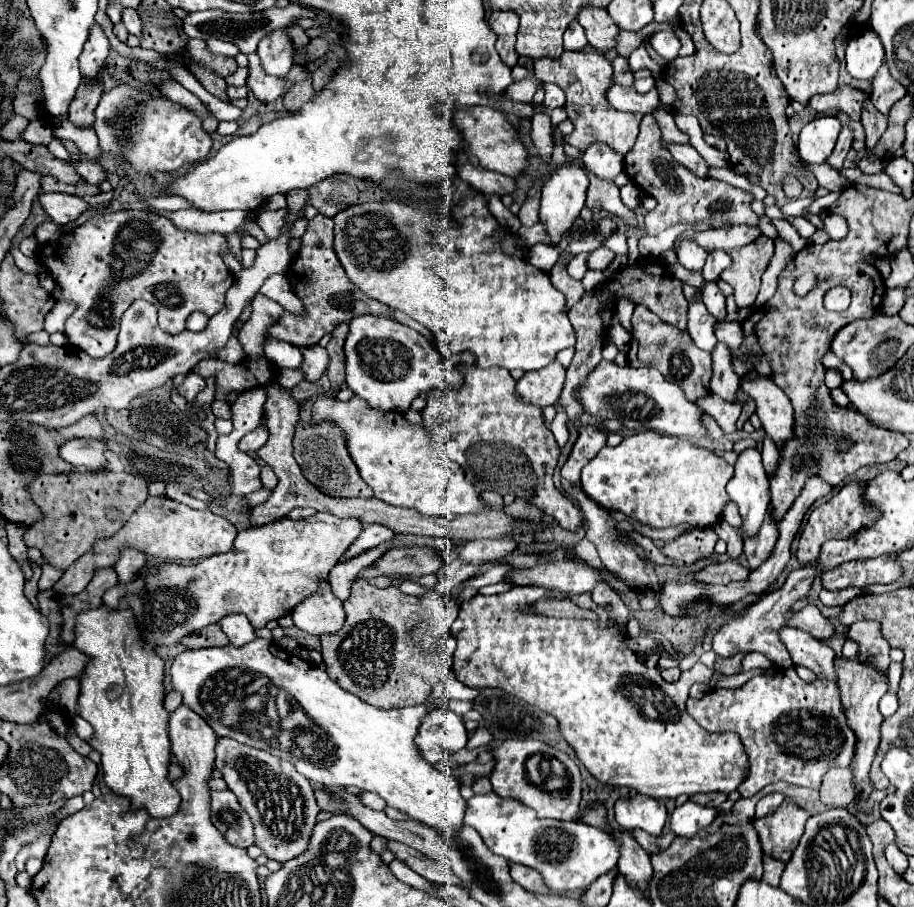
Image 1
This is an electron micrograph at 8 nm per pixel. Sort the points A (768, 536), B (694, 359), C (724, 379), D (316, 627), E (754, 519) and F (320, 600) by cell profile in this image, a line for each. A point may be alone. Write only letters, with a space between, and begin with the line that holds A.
A
B
C
D F
E

